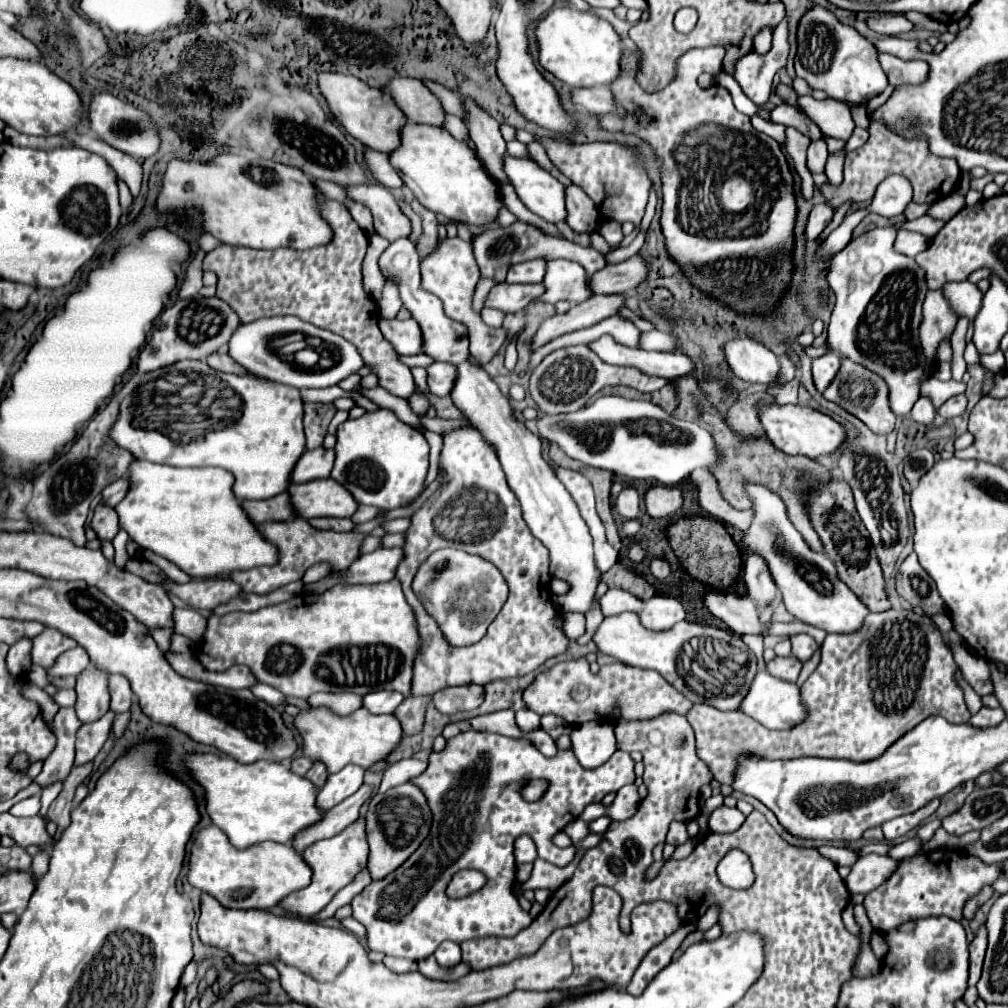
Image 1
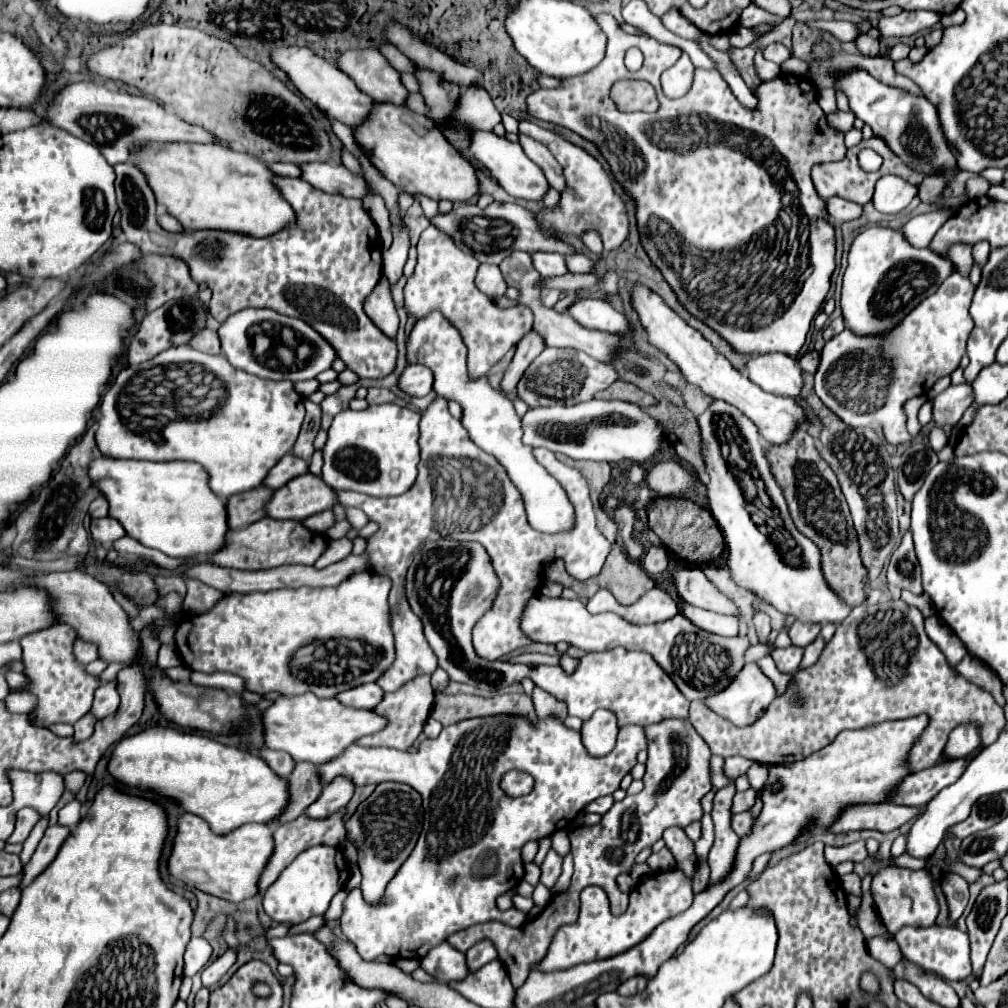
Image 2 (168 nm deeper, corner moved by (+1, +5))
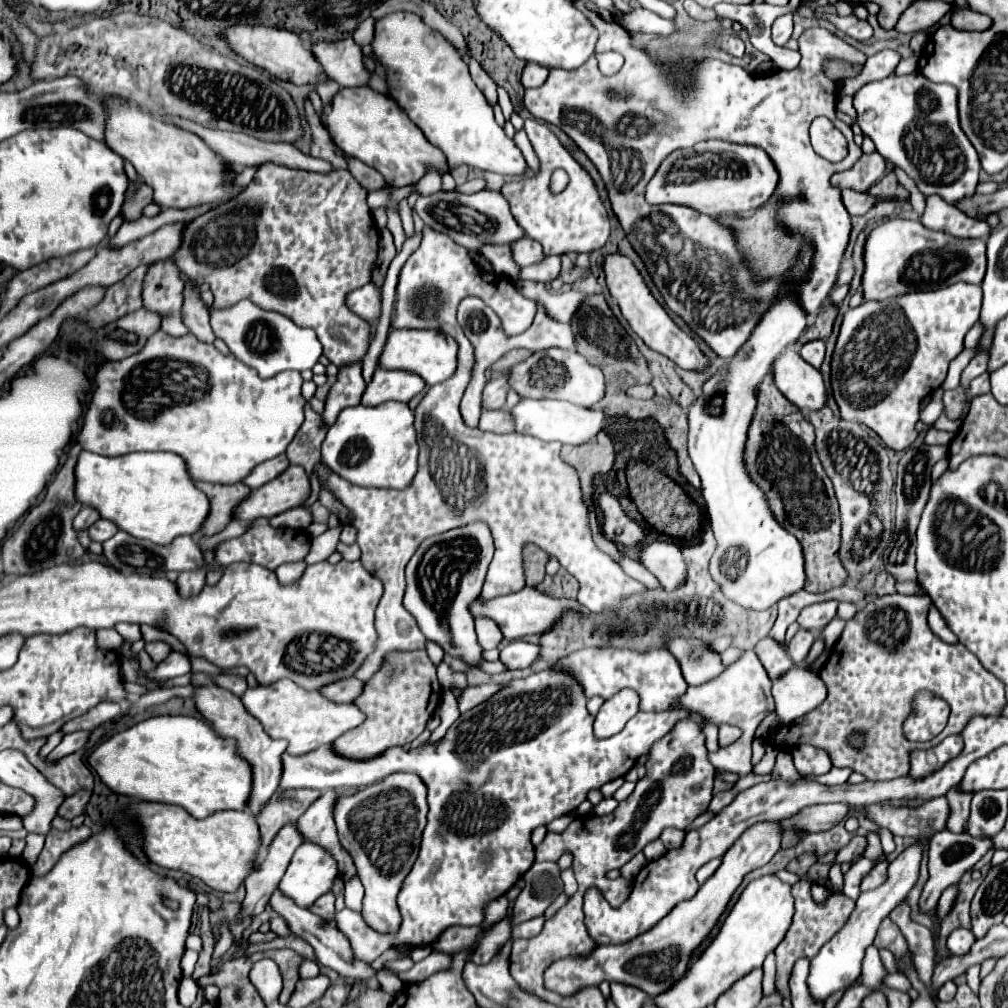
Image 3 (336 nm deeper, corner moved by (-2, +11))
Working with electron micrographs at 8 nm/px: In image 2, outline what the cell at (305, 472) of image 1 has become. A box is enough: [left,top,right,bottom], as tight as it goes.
[266,454,308,490]

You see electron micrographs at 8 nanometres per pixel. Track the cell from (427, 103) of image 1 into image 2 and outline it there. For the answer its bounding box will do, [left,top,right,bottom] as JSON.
[338,50,408,108]

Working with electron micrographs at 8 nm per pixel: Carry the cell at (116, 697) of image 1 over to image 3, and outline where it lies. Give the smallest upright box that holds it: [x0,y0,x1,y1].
[61,702,121,734]

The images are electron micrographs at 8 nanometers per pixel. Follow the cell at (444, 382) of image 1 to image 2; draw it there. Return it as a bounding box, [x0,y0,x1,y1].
[400,364,434,396]

